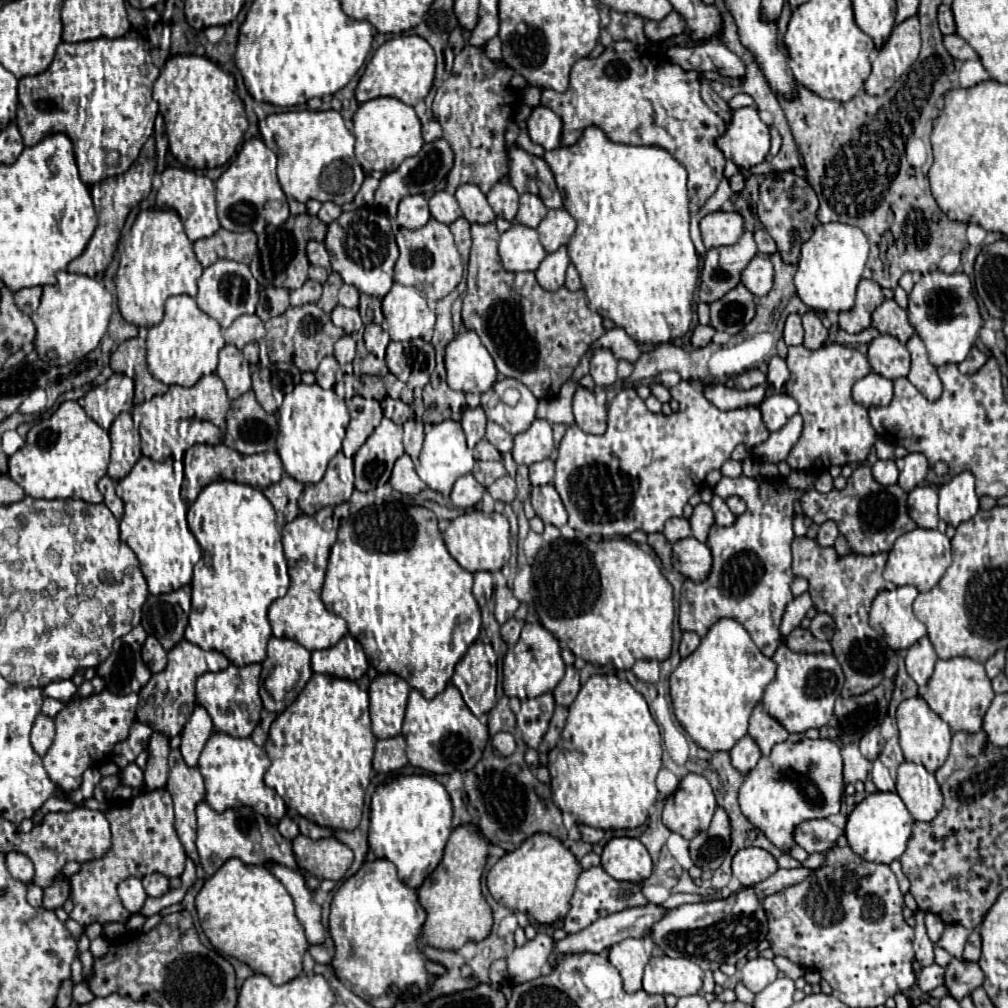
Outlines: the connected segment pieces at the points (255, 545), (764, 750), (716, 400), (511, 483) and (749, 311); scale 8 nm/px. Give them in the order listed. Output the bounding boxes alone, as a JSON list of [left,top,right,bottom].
[[185,482,289,666],[749,704,789,756],[705,384,765,410],[487,476,517,502],[711,284,755,334]]

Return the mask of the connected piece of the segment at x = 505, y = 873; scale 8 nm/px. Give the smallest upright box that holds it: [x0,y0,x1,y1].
[487,834,581,924]

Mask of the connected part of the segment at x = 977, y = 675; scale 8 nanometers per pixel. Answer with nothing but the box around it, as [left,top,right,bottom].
[925,658,995,732]

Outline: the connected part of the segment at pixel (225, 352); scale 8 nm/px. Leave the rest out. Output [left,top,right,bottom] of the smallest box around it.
[217,344,251,400]

